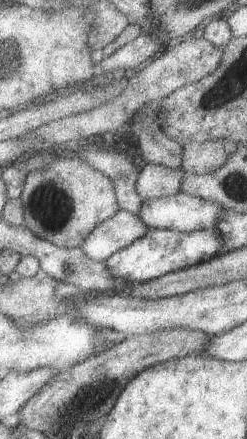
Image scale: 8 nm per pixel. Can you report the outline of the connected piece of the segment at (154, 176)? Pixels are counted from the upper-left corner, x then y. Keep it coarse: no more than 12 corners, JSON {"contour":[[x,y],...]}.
{"contour":[[148,162],[137,187],[144,201],[182,192],[188,173]]}

